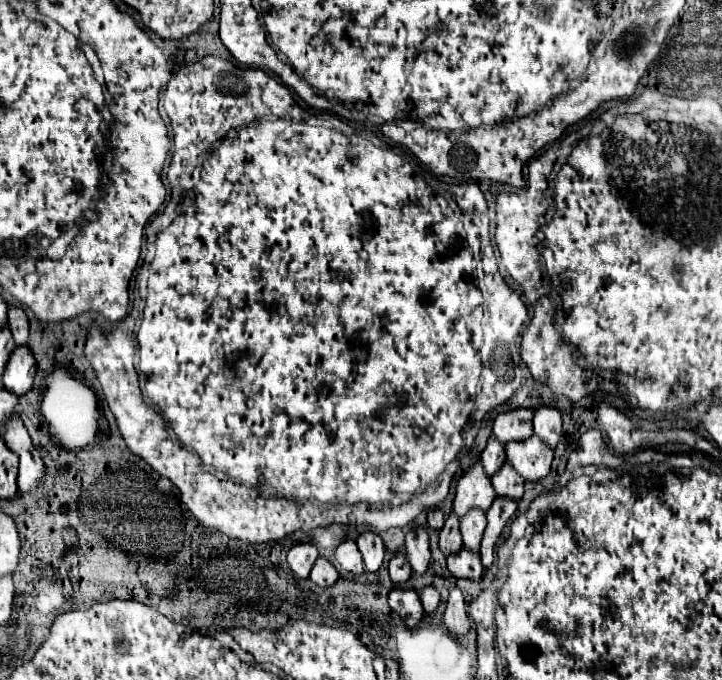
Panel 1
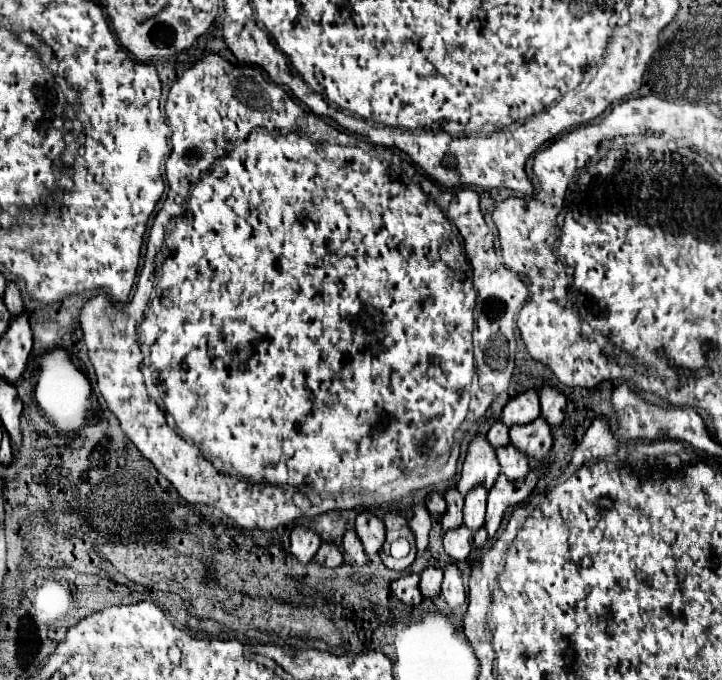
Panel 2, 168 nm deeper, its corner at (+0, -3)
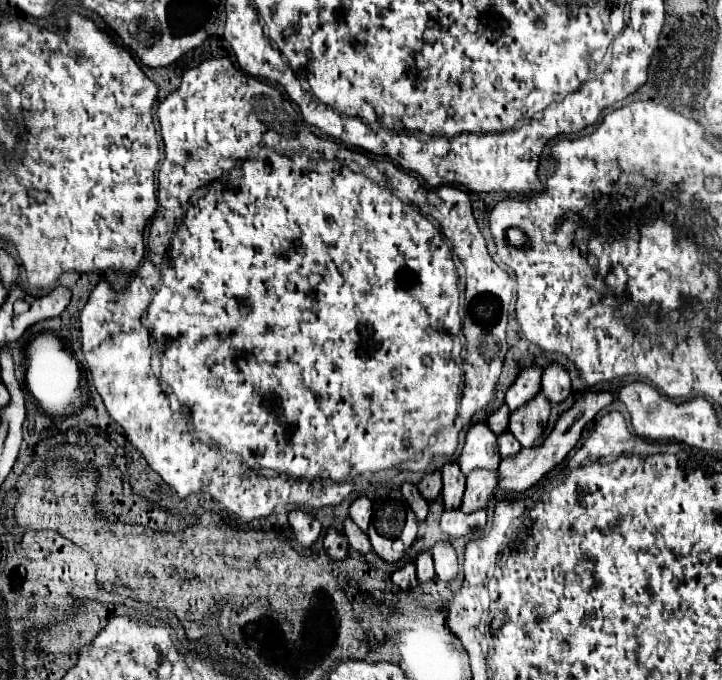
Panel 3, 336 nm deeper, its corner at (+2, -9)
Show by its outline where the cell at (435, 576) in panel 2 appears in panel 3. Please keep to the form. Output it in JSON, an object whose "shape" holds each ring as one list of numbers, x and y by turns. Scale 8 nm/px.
{"shape":[[419,552,417,560,415,560,415,566,417,566,417,578,419,578,419,582,427,582,427,580,431,580,435,576,431,552]]}

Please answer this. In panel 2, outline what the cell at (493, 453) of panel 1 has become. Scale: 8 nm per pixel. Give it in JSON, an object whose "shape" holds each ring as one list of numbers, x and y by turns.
{"shape":[[495,422,491,426,491,430,487,432,487,440,491,442,491,446,497,450,501,446,509,446,509,428,503,426,501,422]]}

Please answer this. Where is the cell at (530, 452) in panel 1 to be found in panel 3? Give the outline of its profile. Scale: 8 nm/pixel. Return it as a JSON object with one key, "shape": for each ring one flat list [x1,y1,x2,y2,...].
{"shape":[[539,392,535,398,523,404,523,408,511,412,509,430,521,442,521,446,531,448,537,444,547,426,549,408,549,400,543,396,543,392]]}

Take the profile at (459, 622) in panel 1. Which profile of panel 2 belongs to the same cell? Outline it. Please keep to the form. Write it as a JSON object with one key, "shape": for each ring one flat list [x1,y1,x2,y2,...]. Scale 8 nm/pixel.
{"shape":[[447,566,445,568,445,578,443,578,443,586,441,586,441,594,447,602,447,606,451,610,459,608,465,602,465,588,461,582,461,572,457,570,457,566]]}

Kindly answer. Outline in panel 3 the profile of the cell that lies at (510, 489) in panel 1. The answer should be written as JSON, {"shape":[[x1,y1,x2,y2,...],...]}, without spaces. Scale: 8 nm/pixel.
{"shape":[[503,432,503,436,497,436,497,442,499,442,501,458,513,456,513,454,517,454,521,450,521,444,515,440,515,436,511,436,511,432]]}

